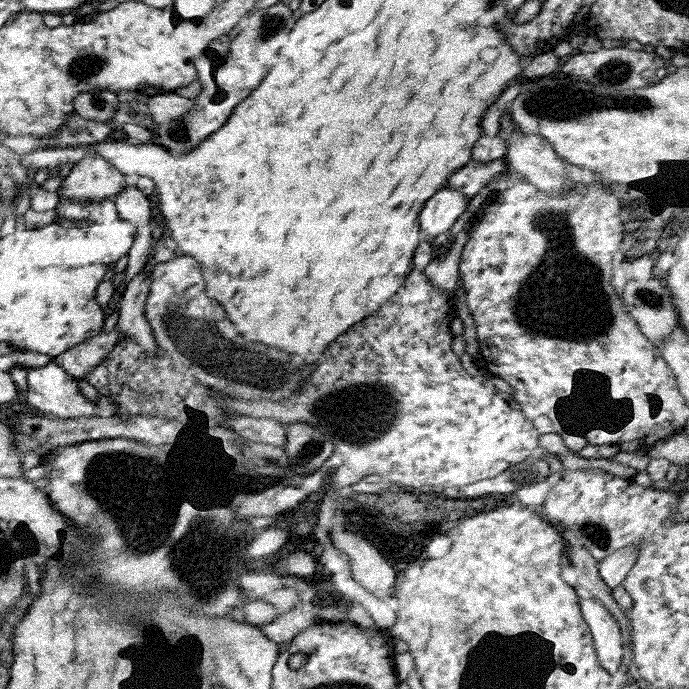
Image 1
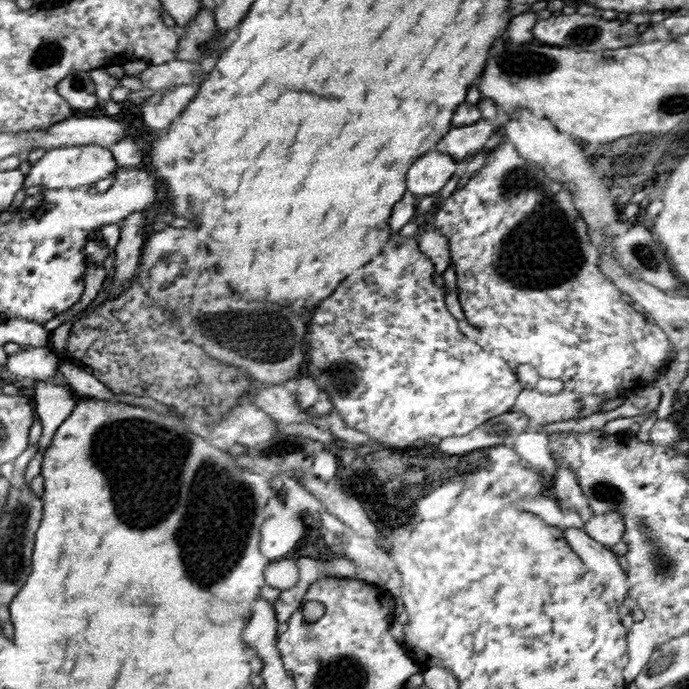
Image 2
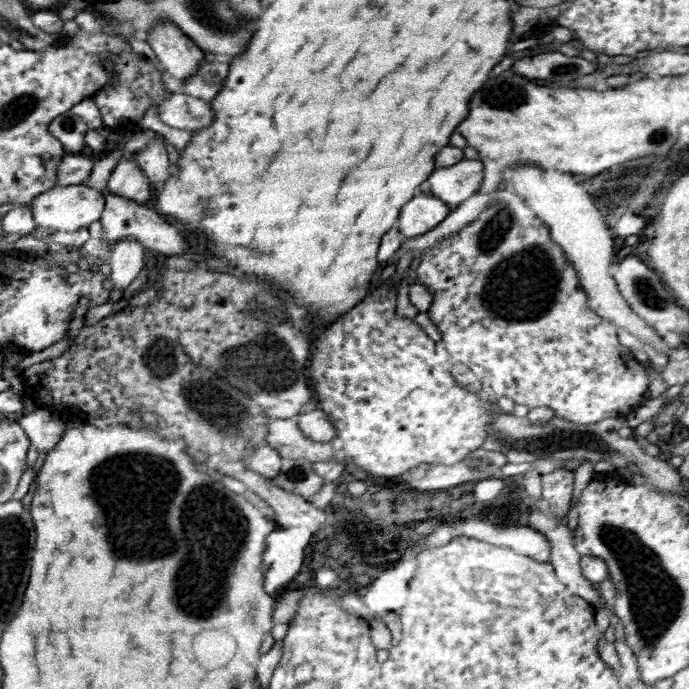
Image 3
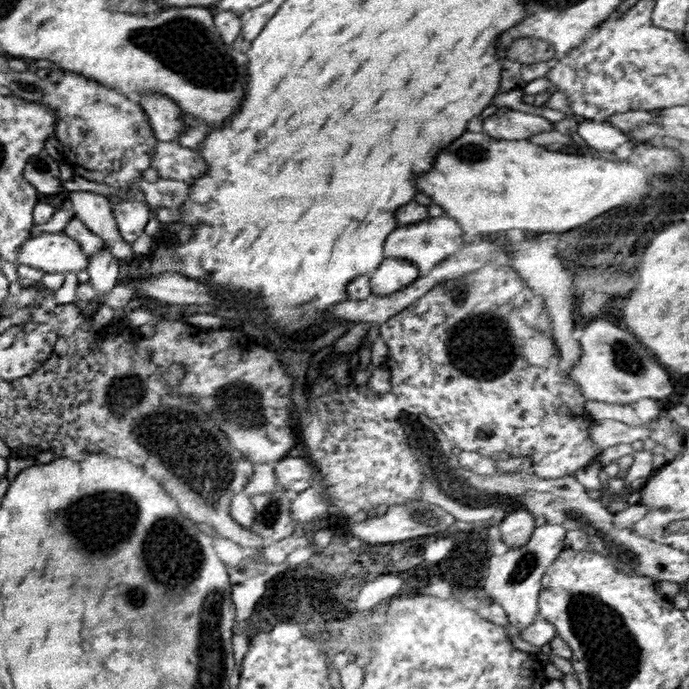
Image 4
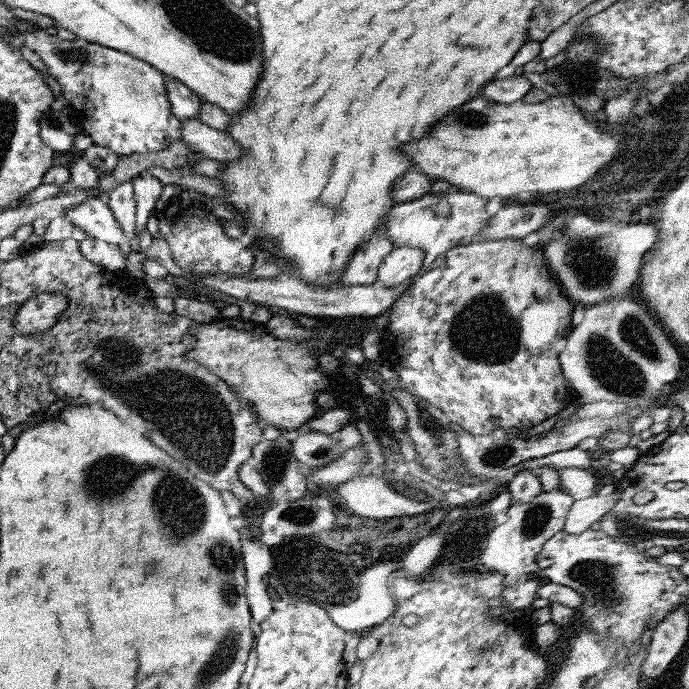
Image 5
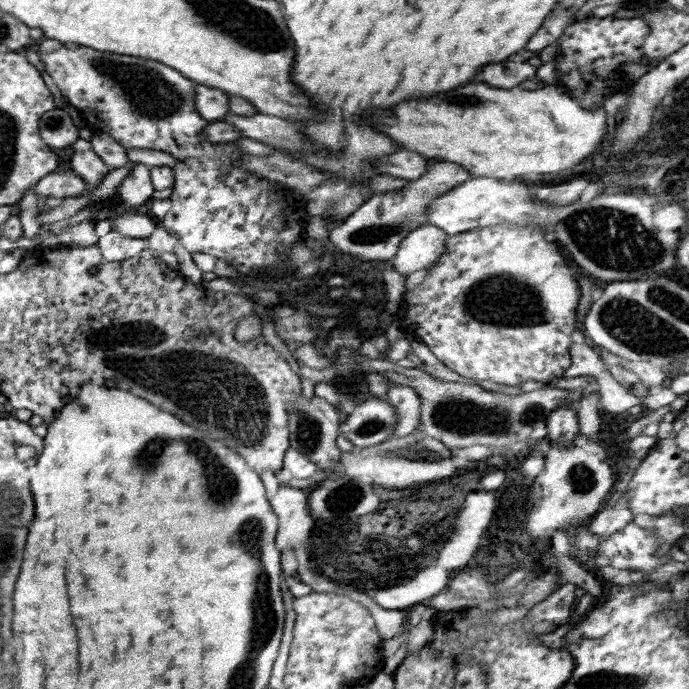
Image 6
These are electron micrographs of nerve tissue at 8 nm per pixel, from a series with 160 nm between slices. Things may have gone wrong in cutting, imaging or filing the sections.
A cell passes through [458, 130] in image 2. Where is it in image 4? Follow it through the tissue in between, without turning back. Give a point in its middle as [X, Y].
[426, 245]

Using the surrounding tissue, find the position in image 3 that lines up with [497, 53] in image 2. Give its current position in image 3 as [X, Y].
[485, 87]

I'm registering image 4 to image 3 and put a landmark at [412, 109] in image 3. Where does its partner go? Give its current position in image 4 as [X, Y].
[386, 160]

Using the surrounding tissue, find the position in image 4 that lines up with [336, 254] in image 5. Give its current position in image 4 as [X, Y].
[326, 267]

